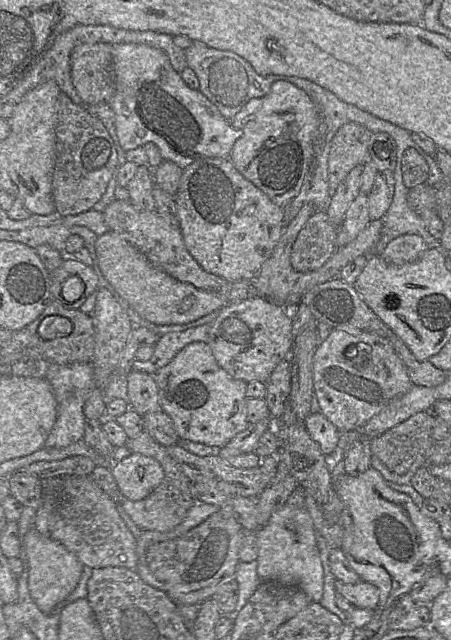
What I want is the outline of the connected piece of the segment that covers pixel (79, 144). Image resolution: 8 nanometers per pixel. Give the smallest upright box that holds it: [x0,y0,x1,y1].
[52,92,118,216]

